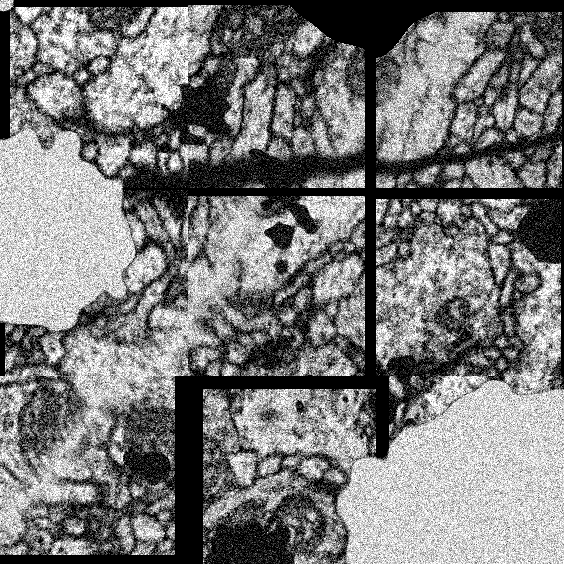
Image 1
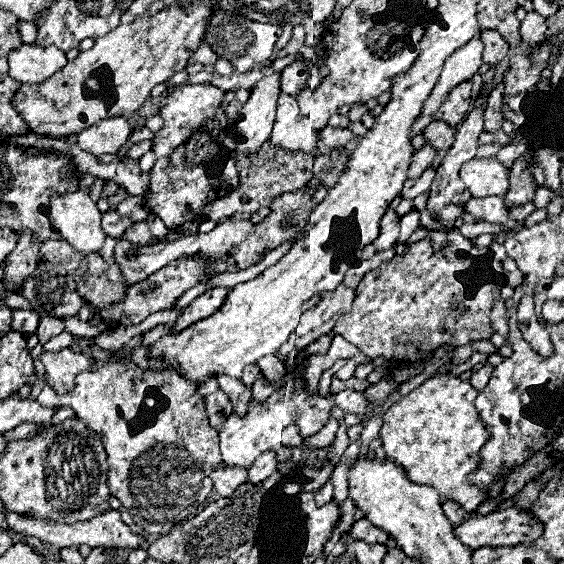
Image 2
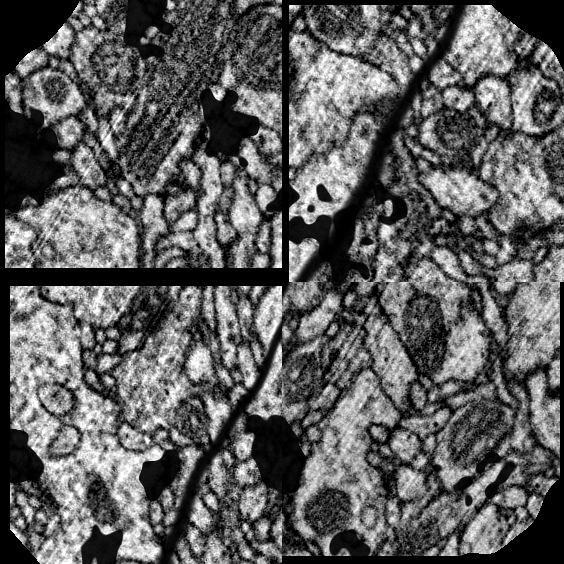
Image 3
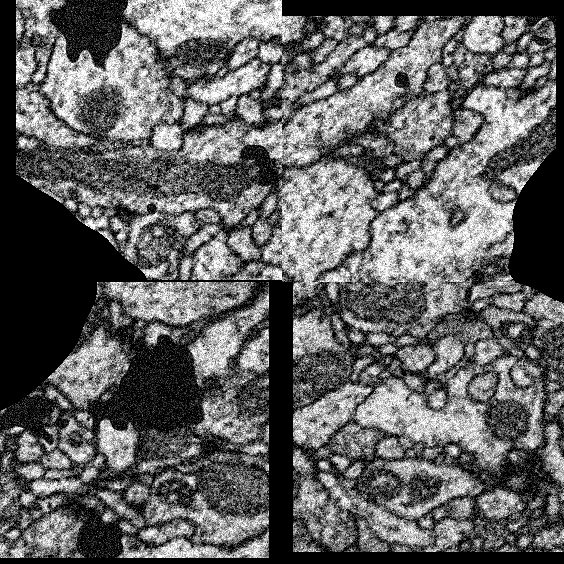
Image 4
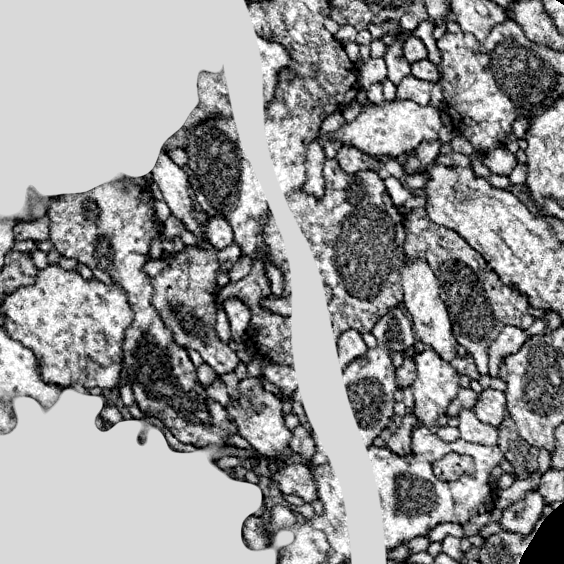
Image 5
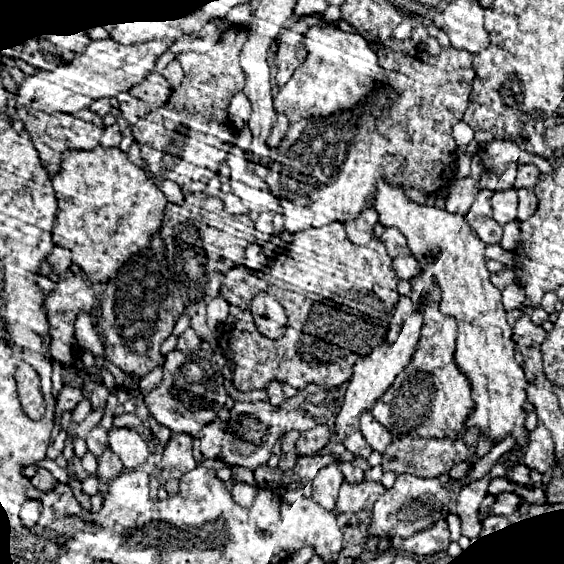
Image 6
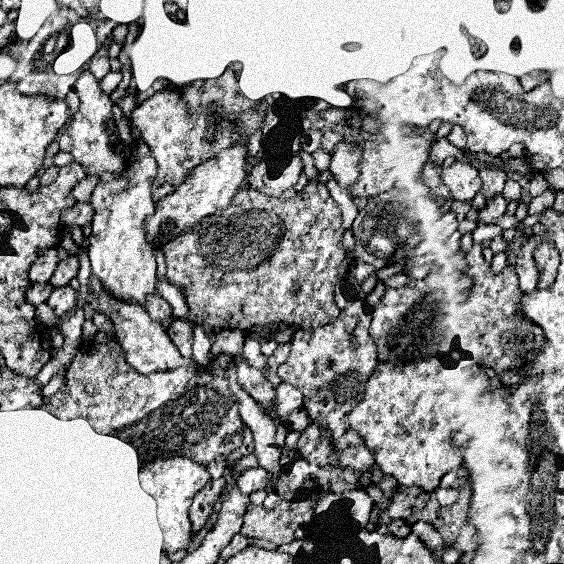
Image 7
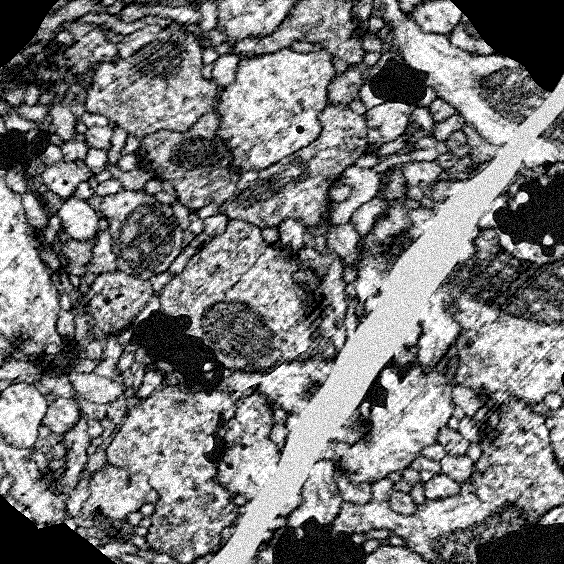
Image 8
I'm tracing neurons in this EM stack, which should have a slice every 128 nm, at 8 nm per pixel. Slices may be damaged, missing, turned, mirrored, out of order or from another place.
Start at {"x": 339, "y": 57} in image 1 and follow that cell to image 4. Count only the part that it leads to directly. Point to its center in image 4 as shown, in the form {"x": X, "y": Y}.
{"x": 512, "y": 419}

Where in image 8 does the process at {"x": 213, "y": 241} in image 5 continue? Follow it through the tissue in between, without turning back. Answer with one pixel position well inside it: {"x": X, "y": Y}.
{"x": 292, "y": 233}

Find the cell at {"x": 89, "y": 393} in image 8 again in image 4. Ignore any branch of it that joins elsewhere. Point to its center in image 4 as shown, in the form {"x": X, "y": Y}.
{"x": 449, "y": 351}

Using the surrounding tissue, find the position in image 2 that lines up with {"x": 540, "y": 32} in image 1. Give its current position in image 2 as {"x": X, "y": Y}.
{"x": 536, "y": 3}

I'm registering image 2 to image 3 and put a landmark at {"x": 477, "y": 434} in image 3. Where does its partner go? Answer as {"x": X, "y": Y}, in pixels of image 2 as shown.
{"x": 229, "y": 32}

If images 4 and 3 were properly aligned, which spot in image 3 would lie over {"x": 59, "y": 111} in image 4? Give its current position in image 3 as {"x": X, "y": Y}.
{"x": 268, "y": 11}

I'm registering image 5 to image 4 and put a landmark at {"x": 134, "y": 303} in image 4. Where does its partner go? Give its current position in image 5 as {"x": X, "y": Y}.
{"x": 546, "y": 149}

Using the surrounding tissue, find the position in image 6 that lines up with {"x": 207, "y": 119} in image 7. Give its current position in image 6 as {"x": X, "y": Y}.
{"x": 418, "y": 403}

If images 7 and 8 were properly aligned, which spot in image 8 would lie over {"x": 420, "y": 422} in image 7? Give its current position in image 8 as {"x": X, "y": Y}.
{"x": 280, "y": 96}

